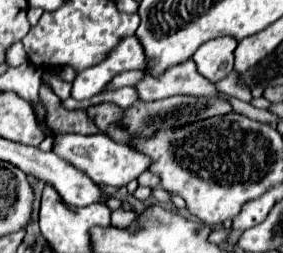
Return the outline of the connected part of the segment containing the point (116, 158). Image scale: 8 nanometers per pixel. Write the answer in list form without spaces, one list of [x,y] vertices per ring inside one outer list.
[[[45,121],[39,123],[39,127],[47,129],[49,137],[53,139],[53,151],[63,157],[67,163],[75,165],[75,169],[83,171],[89,179],[93,179],[97,185],[111,185],[111,187],[125,187],[129,181],[137,179],[143,171],[147,171],[151,159],[147,155],[141,155],[133,149],[129,149],[127,145],[119,145],[115,141],[111,141],[107,135],[103,133],[95,133],[95,135],[77,135],[77,133],[55,133],[49,125],[45,125]]]

